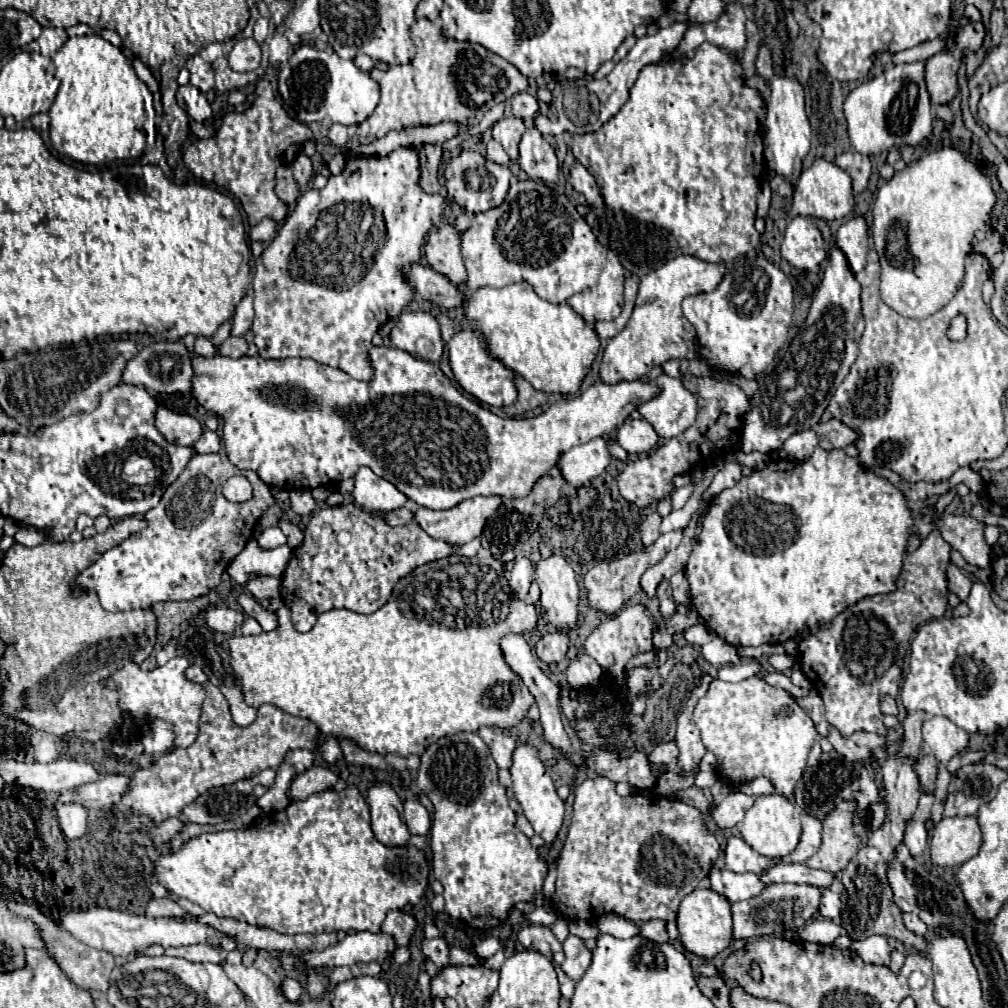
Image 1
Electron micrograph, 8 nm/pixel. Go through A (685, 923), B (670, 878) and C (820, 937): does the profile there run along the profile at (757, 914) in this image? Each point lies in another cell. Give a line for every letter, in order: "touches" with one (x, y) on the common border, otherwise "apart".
A: touches (732, 922)
B: apart
C: touches (804, 925)

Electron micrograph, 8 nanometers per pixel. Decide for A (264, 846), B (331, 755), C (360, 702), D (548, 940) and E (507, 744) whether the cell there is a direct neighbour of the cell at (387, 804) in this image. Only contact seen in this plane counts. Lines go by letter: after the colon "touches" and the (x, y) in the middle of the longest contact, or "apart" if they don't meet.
A: touches (373, 830)
B: apart
C: apart
D: apart
E: apart

